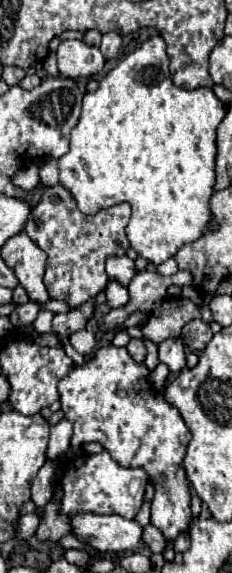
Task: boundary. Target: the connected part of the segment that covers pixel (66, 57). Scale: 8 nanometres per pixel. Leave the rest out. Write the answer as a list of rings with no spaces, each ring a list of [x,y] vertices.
[[[82,40],[60,42],[56,58],[58,70],[66,78],[92,78],[104,68],[104,56],[100,48],[86,46]]]

